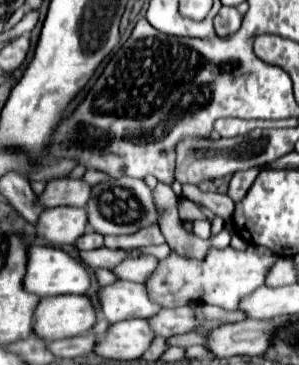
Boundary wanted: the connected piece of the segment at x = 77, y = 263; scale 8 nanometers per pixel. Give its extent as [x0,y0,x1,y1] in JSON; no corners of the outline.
[25,246,93,296]

